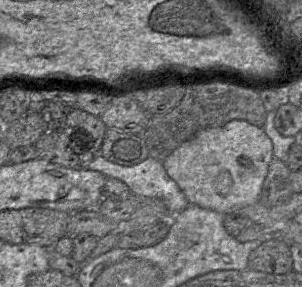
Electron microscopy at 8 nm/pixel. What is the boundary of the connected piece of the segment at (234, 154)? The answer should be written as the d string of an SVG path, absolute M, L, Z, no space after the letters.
M231 120L222 126L200 130L174 149L162 163L189 204L225 214L259 202L273 158L272 141L262 127L245 120Z

